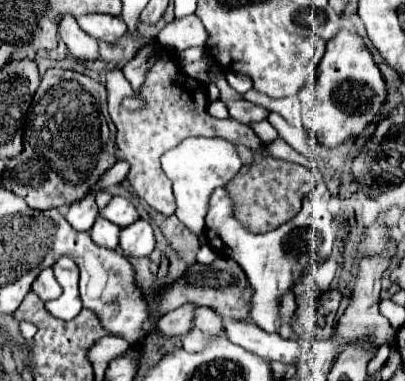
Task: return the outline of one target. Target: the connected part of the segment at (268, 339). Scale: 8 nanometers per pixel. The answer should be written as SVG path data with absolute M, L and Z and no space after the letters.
M227 320L225 336L233 344L265 358L267 362L297 364L301 358L301 346L297 340L281 338L277 332L265 332L259 326L255 326L253 322Z

